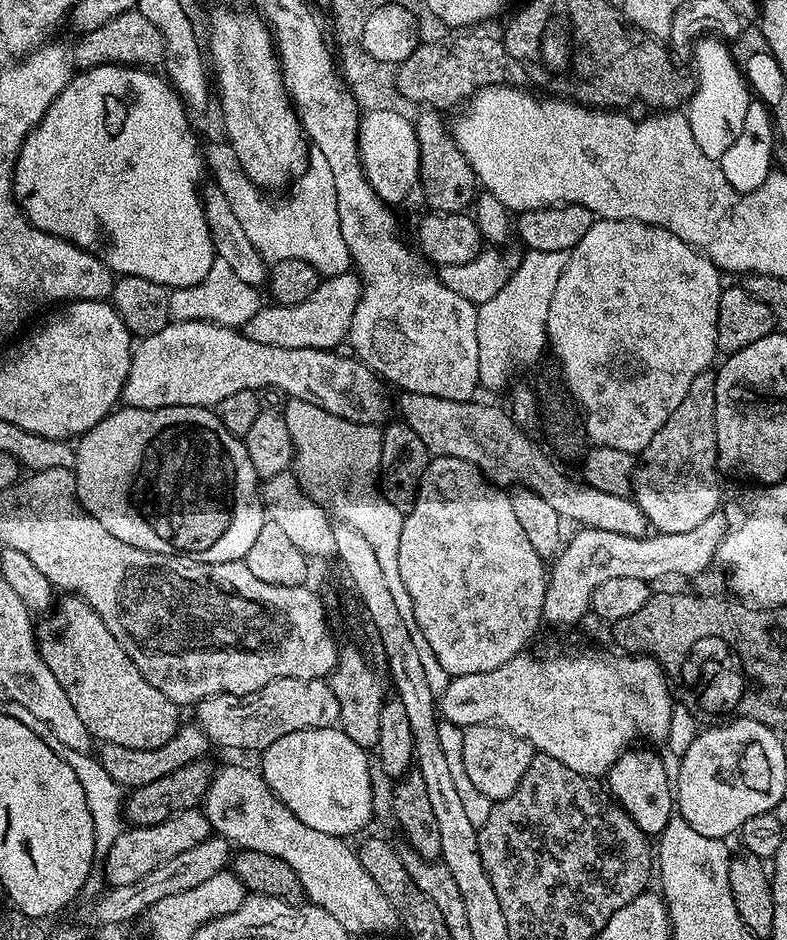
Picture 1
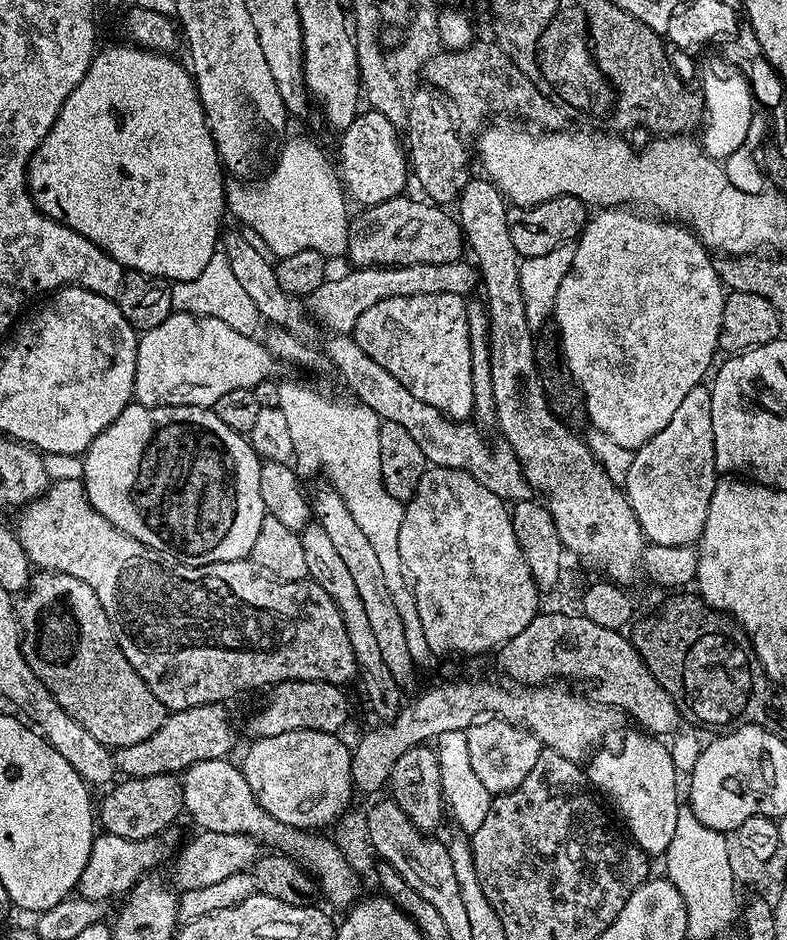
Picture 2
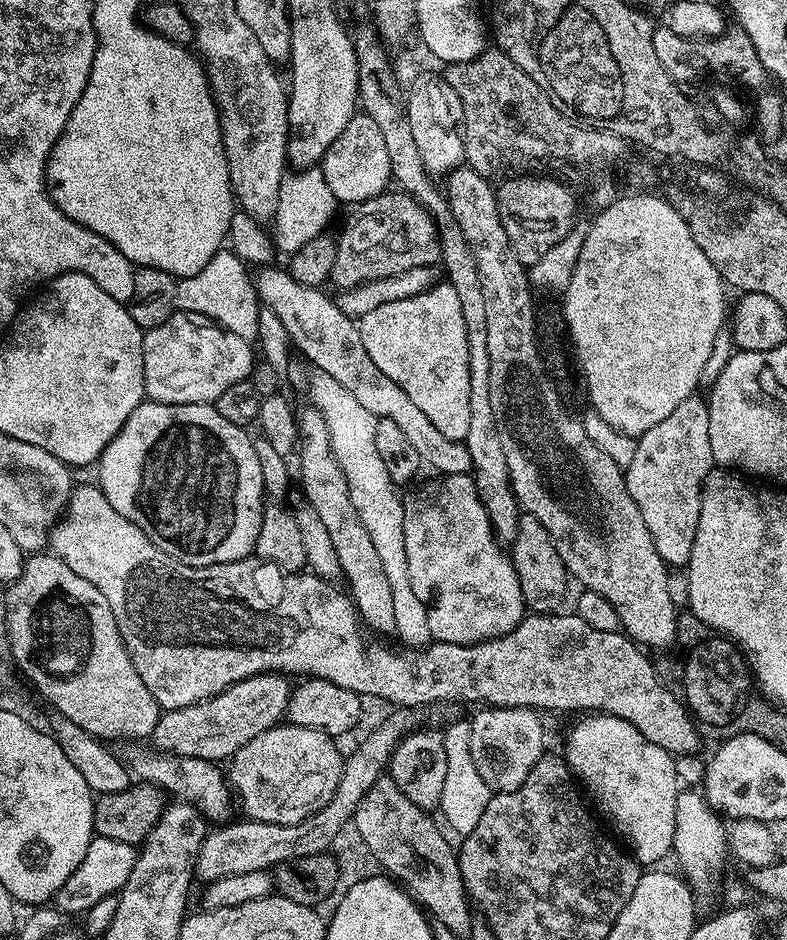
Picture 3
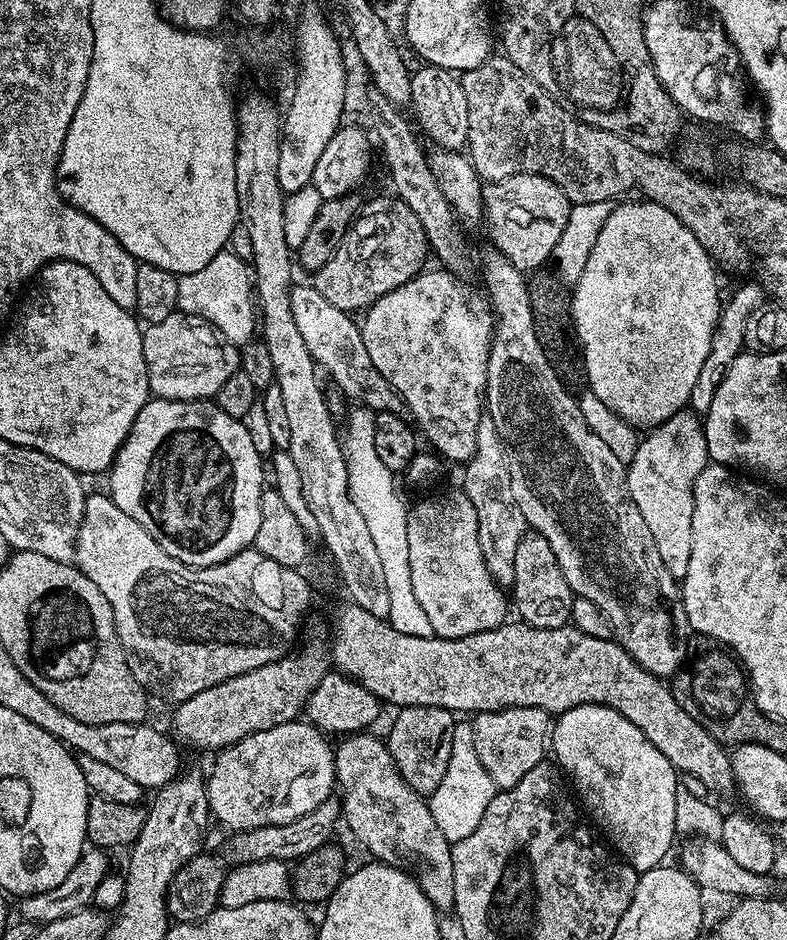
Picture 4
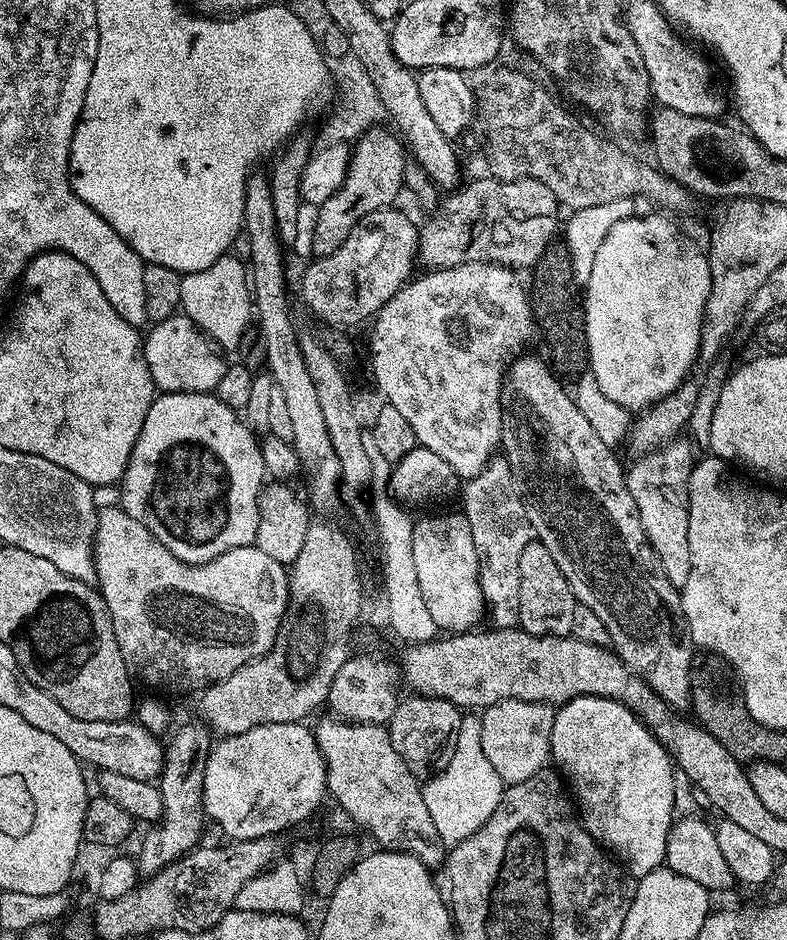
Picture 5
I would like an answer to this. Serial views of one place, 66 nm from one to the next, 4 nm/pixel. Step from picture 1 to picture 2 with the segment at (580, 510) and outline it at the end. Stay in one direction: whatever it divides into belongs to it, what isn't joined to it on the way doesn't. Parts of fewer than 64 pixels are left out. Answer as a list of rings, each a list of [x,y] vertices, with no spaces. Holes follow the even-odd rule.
[[[332,334],[327,338],[329,339],[328,345],[323,345],[322,348],[323,353],[327,356],[327,363],[340,371],[341,378],[352,387],[356,394],[355,399],[370,410],[374,410],[374,414],[378,414],[381,421],[398,422],[398,426],[405,428],[414,437],[414,442],[418,442],[422,454],[426,454],[429,465],[468,472],[474,478],[478,478],[478,482],[482,482],[482,486],[486,486],[494,494],[498,494],[498,498],[505,502],[525,499],[524,468],[512,447],[505,440],[496,438],[493,444],[487,444],[483,434],[479,432],[481,429],[475,423],[451,420],[450,417],[442,415],[434,406],[422,402],[422,398],[414,398],[414,394],[410,394],[410,390],[406,390],[406,386],[402,386],[402,382],[398,382],[398,378],[394,378],[394,374],[390,374],[390,370],[382,370],[382,366],[378,366],[378,362],[374,362],[374,358],[367,356],[362,350],[362,346],[358,346],[358,342],[351,335]]]

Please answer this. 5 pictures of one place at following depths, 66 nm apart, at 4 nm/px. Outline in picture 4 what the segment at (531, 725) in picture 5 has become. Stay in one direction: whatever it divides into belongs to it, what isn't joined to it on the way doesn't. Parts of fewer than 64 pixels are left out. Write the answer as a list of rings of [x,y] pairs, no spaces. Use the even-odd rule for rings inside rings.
[[[503,708],[497,712],[477,712],[471,721],[474,730],[474,750],[486,766],[486,774],[497,789],[513,788],[546,756],[546,737],[550,732],[549,713],[537,708]]]

